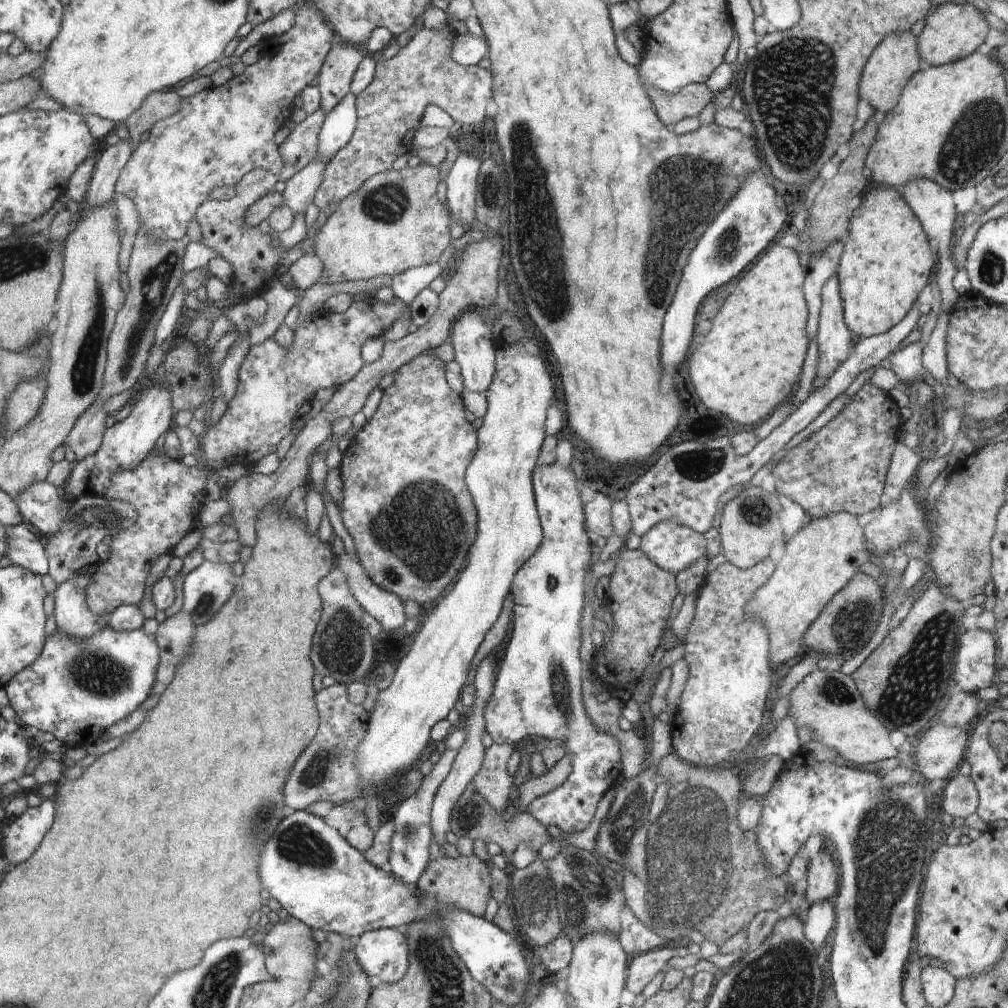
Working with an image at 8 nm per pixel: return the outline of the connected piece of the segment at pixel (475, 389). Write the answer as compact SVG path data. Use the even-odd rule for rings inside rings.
M464 311L451 326L450 342L456 362L460 365L463 384L473 393L483 393L493 381L496 368L497 344L491 328L481 319L480 311Z

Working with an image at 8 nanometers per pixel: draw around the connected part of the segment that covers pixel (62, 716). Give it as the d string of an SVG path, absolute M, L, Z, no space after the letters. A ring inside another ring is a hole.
M106 625L81 641L67 637L58 629L45 637L40 656L28 668L13 676L4 688L9 705L24 724L50 732L66 746L91 747L109 726L132 714L151 695L159 662L155 636L144 629L117 631Z

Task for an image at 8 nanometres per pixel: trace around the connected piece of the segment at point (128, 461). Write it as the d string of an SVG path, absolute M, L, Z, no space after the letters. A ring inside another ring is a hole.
M155 382L155 386L141 386L135 394L138 402L129 416L105 430L102 444L94 454L89 454L74 463L71 476L65 484L65 489L73 494L74 500L88 494L104 495L111 485L111 476L123 469L135 469L147 456L150 456L156 440L174 427L170 388L165 385L162 387L158 383Z

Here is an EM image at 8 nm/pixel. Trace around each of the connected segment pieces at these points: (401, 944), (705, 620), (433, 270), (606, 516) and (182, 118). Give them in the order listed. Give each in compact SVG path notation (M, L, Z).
M386 927L375 931L368 931L357 937L350 938L354 942L352 952L355 960L362 968L366 968L368 976L380 978L382 983L395 983L404 978L406 974L408 960L408 941L402 929Z
M769 556L749 569L739 569L726 561L697 588L694 619L683 643L689 677L669 724L673 752L684 762L697 767L731 765L731 755L738 753L741 757L760 728L774 668L769 659L766 626L756 615L747 616L745 611L775 566Z
M439 262L408 269L399 275L393 275L391 289L396 297L409 305L422 289L426 289L437 276L444 275L445 271Z
M598 492L593 500L583 505L586 530L592 538L602 536L607 539L613 534L611 504L608 496Z
M301 2L296 9L298 10L295 16L295 24L292 28L282 35L278 35L278 38L272 38L272 42L278 42L278 44L272 44L272 56L262 56L256 64L246 67L246 70L238 76L233 76L225 84L219 87L209 87L196 93L191 97L184 97L182 106L177 113L174 113L171 117L166 117L164 120L158 121L150 130L150 136L144 143L140 143L136 151L131 154L130 160L126 163L126 166L122 168L120 176L115 184L116 195L123 194L134 202L139 214L139 222L146 230L147 233L153 239L162 240L175 240L180 241L187 237L186 231L190 220L195 218L197 208L207 200L209 192L213 191L213 188L219 186L234 187L235 184L247 173L252 172L256 169L264 169L265 171L274 172L278 174L283 168L283 160L281 159L280 151L274 141L274 134L284 126L287 120L292 118L294 104L294 96L299 92L302 92L306 86L315 83L317 74L322 68L324 59L326 58L327 52L330 52L331 46L337 42L336 34L334 34L332 28L324 20L323 14L317 9L313 10L306 2Z

